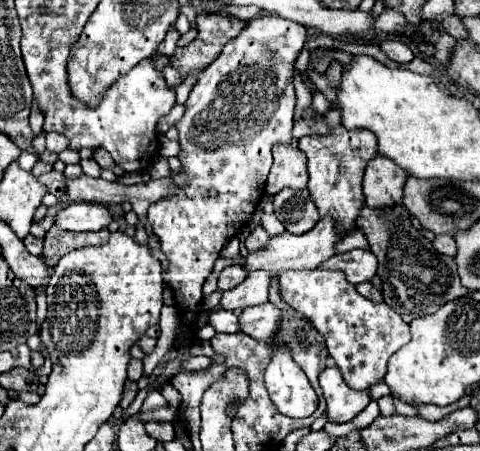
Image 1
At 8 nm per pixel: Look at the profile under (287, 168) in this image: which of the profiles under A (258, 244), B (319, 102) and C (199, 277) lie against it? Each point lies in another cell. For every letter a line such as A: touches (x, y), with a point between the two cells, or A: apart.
A: apart
B: apart
C: touches (272, 162)

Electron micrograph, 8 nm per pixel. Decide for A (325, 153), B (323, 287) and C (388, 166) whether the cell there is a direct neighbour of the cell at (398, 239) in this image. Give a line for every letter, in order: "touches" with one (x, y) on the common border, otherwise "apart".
A: touches (357, 215)
B: touches (395, 311)
C: touches (382, 207)

